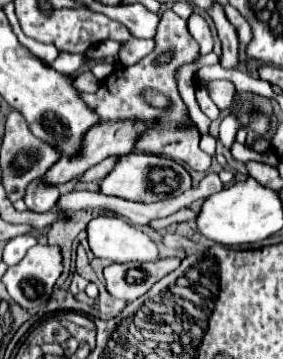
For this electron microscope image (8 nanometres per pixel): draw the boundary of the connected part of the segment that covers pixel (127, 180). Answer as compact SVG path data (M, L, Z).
M129 153L123 155L121 161L113 167L113 171L103 179L101 191L105 195L115 195L129 201L161 201L167 197L181 195L191 187L191 175L181 163L175 163L167 157L157 157L149 153Z

